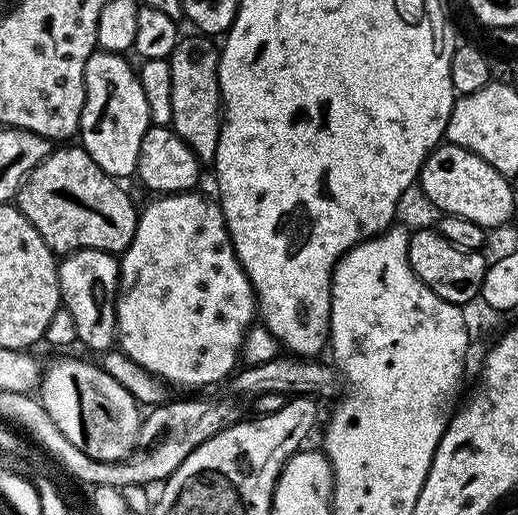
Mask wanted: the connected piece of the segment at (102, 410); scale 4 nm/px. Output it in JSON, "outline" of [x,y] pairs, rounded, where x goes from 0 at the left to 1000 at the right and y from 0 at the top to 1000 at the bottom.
{"outline":[[[124,695],[118,703],[108,703],[100,713],[83,720],[83,732],[77,738],[73,751],[73,771],[77,783],[89,792],[89,800],[97,800],[97,810],[104,814],[104,823],[112,823],[112,831],[120,831],[120,839],[127,845],[127,854],[135,854],[135,862],[143,862],[151,870],[158,870],[158,878],[166,878],[166,885],[174,885],[181,893],[191,897],[226,897],[237,889],[245,889],[257,874],[263,872],[270,854],[270,821],[274,817],[274,796],[264,779],[255,773],[251,761],[228,746],[226,738],[220,738],[220,730],[212,730],[205,720],[197,718],[191,709],[181,701],[160,703],[154,695]]]}

